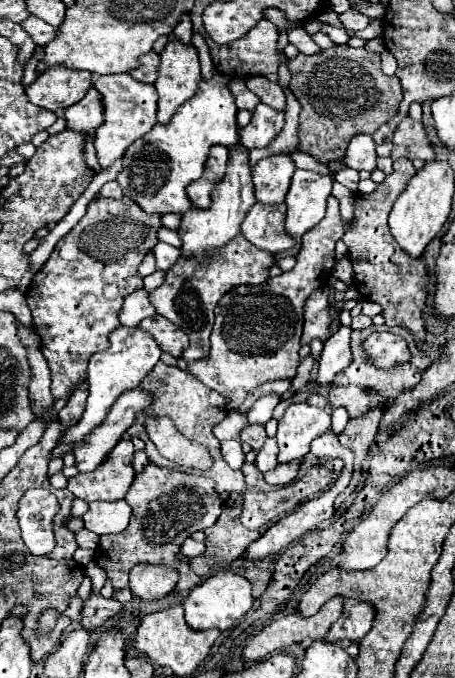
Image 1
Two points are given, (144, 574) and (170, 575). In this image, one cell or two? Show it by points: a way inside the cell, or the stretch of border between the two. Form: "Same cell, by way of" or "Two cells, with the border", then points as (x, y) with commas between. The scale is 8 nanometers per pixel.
Same cell, by way of (157, 570)

